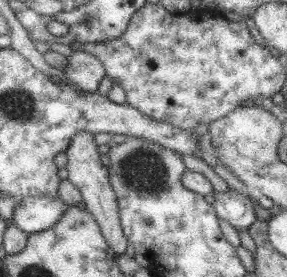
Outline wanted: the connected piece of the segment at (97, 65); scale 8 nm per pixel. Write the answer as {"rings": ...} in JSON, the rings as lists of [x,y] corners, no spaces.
{"rings":[[[73,50],[67,58],[67,67],[63,69],[64,80],[84,92],[95,92],[100,80],[105,77],[103,64],[93,55]]]}

